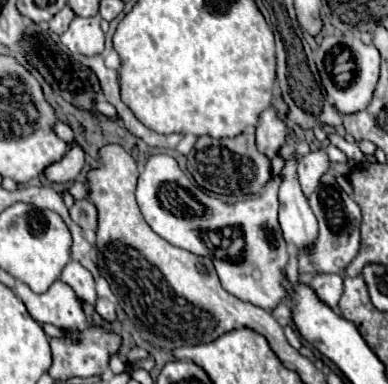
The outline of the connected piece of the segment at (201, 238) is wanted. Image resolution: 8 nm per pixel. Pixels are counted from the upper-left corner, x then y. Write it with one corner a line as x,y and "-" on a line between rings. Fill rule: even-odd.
152,155
138,177
136,201
146,223
160,237
194,255
208,257
228,293
272,311
282,299
286,299
284,265
288,259
286,243
282,241
278,227
278,187
280,179
272,177
260,197
224,203
190,183
170,155
-
270,235
278,237
278,245

